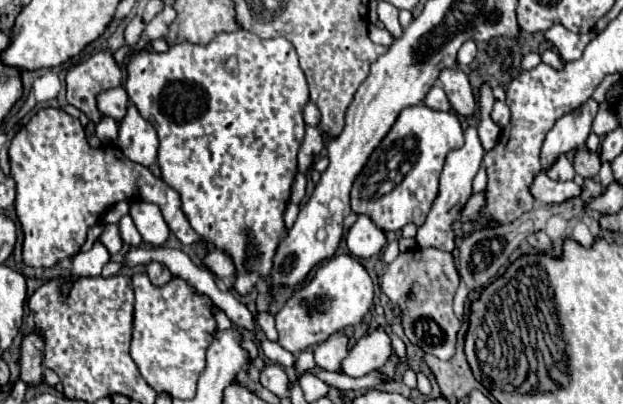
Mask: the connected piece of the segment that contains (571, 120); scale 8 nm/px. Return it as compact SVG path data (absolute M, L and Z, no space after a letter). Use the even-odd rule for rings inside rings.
M589 99L579 109L563 115L555 123L555 127L547 133L543 149L541 149L543 171L547 171L557 161L559 155L585 147L597 109L599 109L599 103L595 99Z

